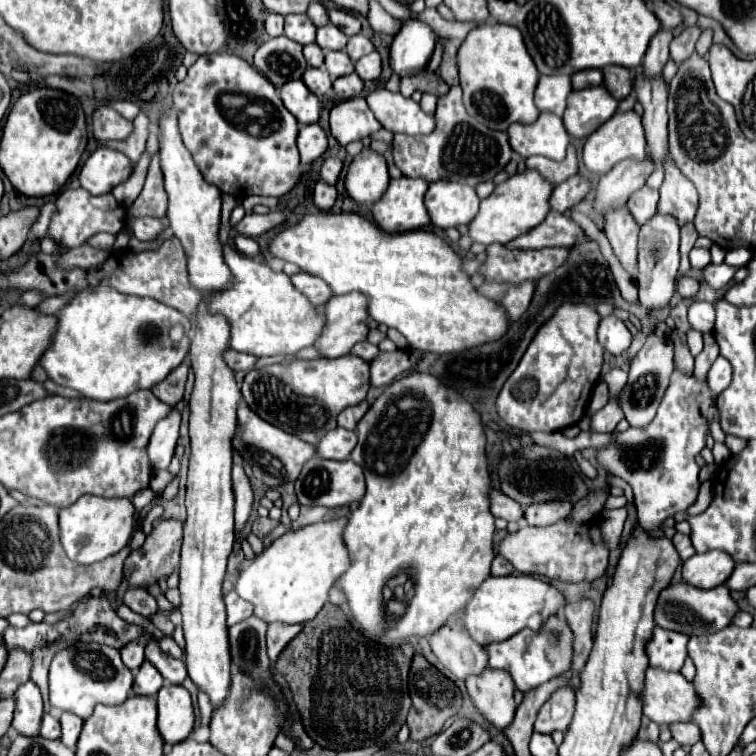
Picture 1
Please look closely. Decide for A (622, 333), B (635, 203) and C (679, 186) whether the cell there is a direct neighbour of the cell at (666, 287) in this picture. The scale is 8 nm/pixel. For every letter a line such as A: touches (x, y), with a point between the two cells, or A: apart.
A: apart
B: touches (648, 220)
C: touches (672, 215)

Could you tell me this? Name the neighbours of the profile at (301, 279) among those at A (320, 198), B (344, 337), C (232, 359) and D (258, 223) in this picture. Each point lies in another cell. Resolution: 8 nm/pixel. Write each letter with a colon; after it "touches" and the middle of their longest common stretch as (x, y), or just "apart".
A: apart
B: touches (326, 302)
C: apart
D: apart

